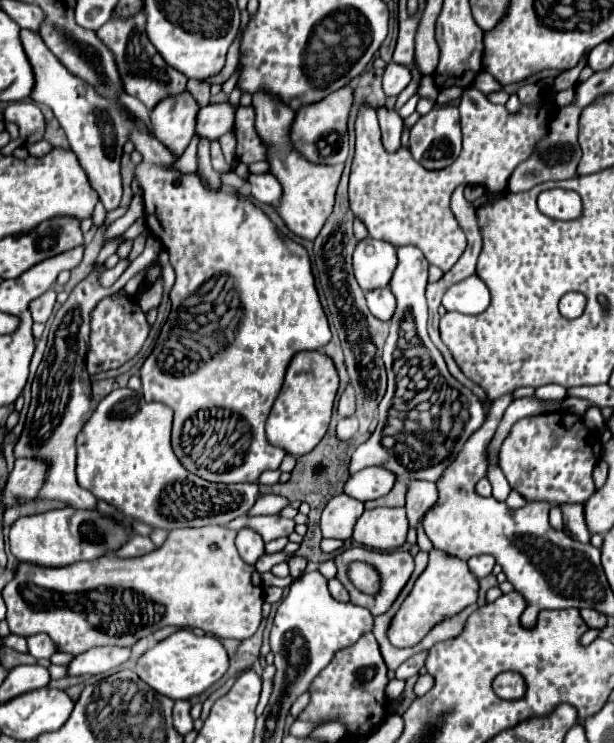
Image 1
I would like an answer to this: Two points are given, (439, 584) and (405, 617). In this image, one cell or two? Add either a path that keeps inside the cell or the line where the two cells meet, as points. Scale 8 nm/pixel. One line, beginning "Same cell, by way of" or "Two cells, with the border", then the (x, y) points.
Same cell, by way of (423, 602)

